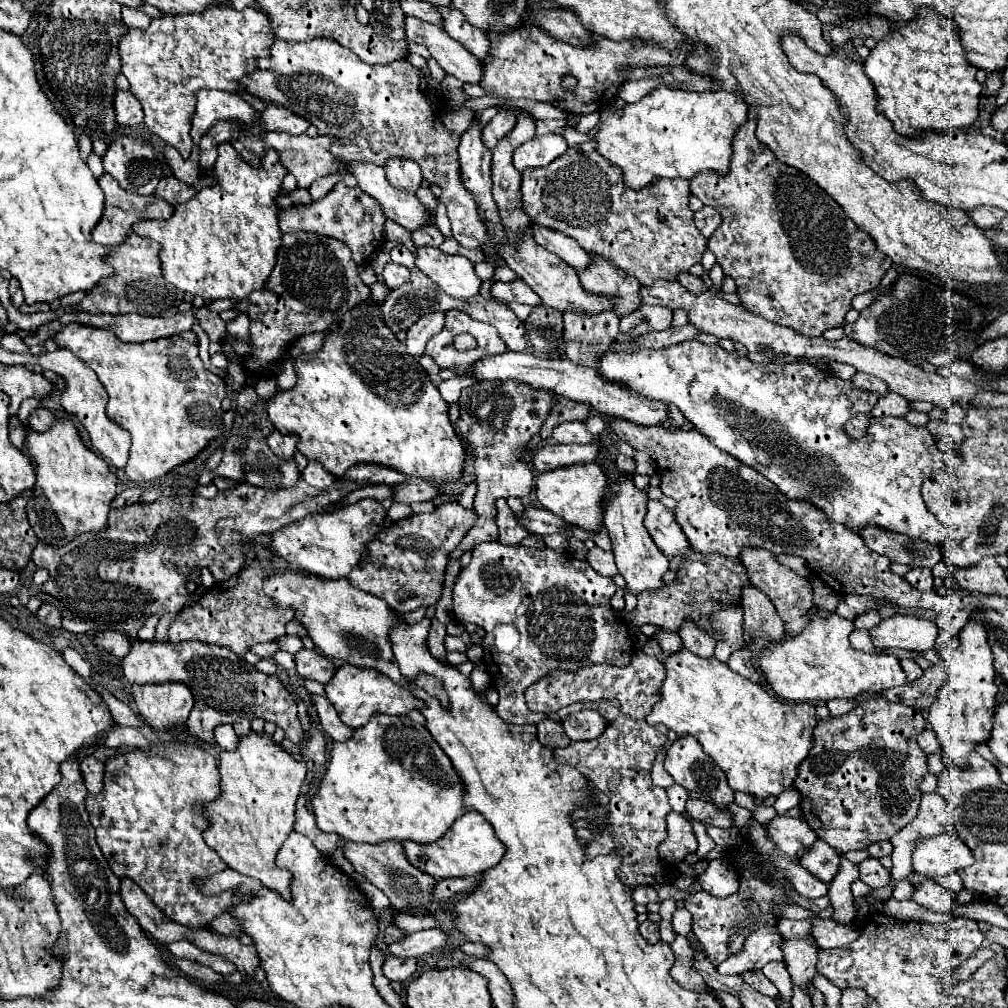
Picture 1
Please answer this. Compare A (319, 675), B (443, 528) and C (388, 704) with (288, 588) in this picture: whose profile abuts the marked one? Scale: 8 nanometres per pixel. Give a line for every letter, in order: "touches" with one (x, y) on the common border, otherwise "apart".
A: touches (324, 655)
B: touches (370, 593)
C: touches (376, 670)

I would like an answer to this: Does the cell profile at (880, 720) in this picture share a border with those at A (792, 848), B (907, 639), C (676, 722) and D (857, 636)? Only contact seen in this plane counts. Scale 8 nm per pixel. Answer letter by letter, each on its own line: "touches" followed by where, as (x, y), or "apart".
A: touches (810, 826)
B: apart
C: touches (805, 756)
D: apart

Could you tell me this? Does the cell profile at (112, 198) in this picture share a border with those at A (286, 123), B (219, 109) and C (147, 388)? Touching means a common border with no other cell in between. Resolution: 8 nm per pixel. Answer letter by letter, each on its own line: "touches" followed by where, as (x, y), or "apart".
A: apart
B: apart
C: apart

